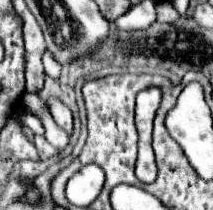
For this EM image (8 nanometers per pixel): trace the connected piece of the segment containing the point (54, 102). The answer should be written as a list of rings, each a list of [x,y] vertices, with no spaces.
[[[49,97],[47,99],[47,105],[51,109],[51,115],[53,119],[57,121],[57,125],[61,125],[67,133],[73,131],[73,115],[71,115],[71,109],[57,97]]]

